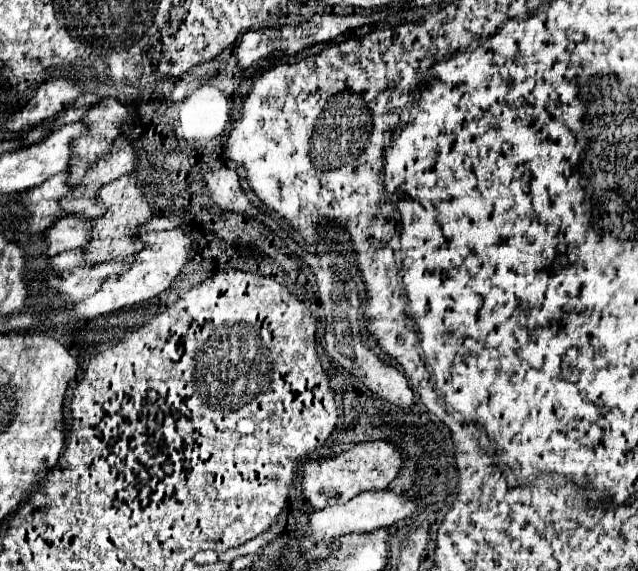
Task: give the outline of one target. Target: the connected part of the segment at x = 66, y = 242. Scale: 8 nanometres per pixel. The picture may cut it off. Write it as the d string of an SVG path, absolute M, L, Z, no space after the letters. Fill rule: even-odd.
M66 215L48 229L48 255L58 255L68 249L80 249L90 243L92 219L80 215Z

